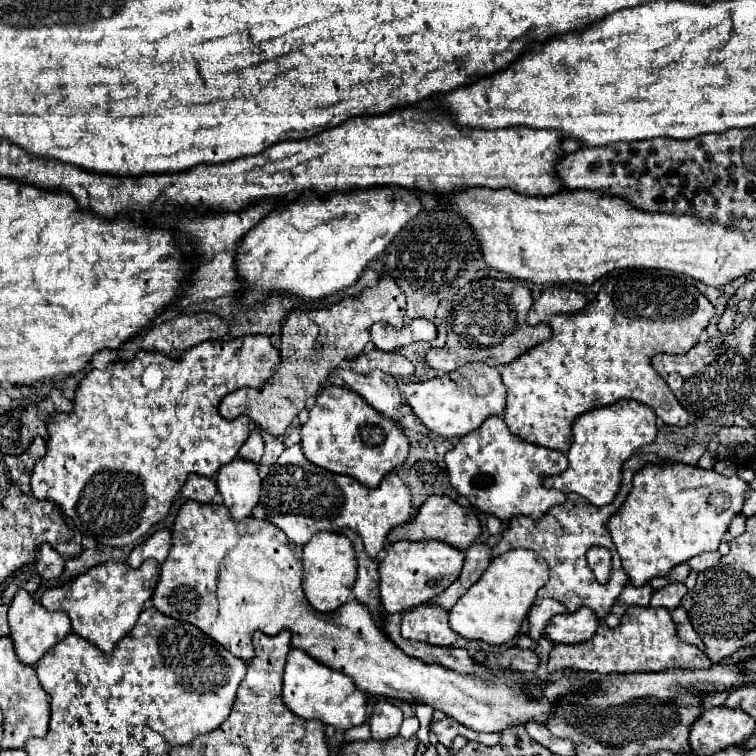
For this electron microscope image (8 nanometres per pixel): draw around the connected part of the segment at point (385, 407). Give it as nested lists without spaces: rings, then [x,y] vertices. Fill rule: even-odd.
[[[337,368],[329,382],[335,386],[345,386],[361,394],[375,410],[379,410],[387,418],[397,418],[397,408],[401,406],[401,394],[393,376],[375,370],[371,374],[359,374],[353,370]]]

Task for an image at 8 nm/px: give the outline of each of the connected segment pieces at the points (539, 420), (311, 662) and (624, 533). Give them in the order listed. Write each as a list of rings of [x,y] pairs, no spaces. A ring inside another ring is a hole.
[[[661,270],[615,272],[615,276],[609,276],[607,284],[599,290],[597,298],[587,308],[575,314],[555,314],[551,318],[553,336],[547,342],[541,342],[539,346],[531,348],[519,360],[507,364],[501,370],[503,382],[507,386],[507,408],[503,414],[505,424],[521,440],[551,450],[559,450],[563,454],[569,450],[573,442],[571,426],[577,416],[593,410],[595,406],[613,404],[621,398],[633,398],[639,400],[641,404],[647,404],[665,424],[671,426],[689,424],[685,408],[677,402],[669,386],[663,382],[663,378],[651,368],[651,358],[659,352],[667,354],[689,352],[697,344],[699,334],[707,328],[713,316],[715,308],[711,306],[711,302],[693,284],[685,282],[679,276]]]
[[[293,648],[287,656],[283,674],[283,704],[299,718],[321,720],[337,730],[349,730],[367,720],[367,696],[355,686],[353,678],[315,662],[315,658],[297,648]]]
[[[671,462],[669,466],[643,466],[633,478],[633,490],[627,496],[625,504],[609,518],[607,530],[617,546],[617,552],[623,560],[623,570],[629,574],[635,586],[643,586],[655,576],[667,576],[671,568],[691,560],[703,552],[715,552],[727,532],[733,516],[743,508],[743,496],[749,490],[749,484],[737,476],[721,476],[715,470],[703,470],[697,466],[687,466],[681,462]]]

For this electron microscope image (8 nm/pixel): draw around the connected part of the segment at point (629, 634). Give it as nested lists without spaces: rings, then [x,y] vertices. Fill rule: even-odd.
[[[631,606],[627,612],[631,616],[625,616],[617,628],[605,626],[605,622],[599,624],[597,632],[593,638],[579,642],[579,644],[557,644],[553,646],[549,654],[549,672],[559,672],[559,670],[577,670],[577,672],[597,672],[597,674],[629,674],[629,672],[663,672],[671,668],[681,668],[681,670],[695,670],[695,668],[709,668],[713,662],[693,644],[687,644],[685,640],[679,638],[675,630],[675,622],[671,620],[671,614],[667,608],[641,608],[641,606]]]

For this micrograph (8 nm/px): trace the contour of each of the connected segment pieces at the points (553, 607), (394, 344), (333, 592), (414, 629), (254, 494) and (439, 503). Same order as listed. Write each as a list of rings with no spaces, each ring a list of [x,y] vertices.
[[[537,598],[533,608],[531,608],[531,612],[529,612],[529,624],[531,624],[529,636],[533,640],[539,640],[543,630],[545,630],[545,626],[549,624],[549,620],[555,614],[567,614],[567,608],[555,598],[543,598],[543,600]]]
[[[375,322],[371,326],[371,340],[375,344],[375,348],[379,350],[399,350],[405,344],[409,344],[413,340],[413,336],[417,338],[417,334],[413,334],[409,330],[409,324],[405,324],[401,330],[395,330],[393,326],[385,324],[385,322]]]
[[[319,532],[303,546],[303,590],[309,604],[319,612],[333,612],[351,600],[351,582],[355,582],[355,552],[347,536]]]
[[[423,604],[411,612],[405,612],[401,622],[401,634],[407,640],[435,646],[453,646],[459,638],[449,628],[449,612],[435,604]]]
[[[235,458],[231,464],[225,464],[217,472],[215,482],[233,520],[243,520],[251,516],[251,510],[259,502],[261,492],[261,478],[257,474],[255,462]]]
[[[429,496],[427,502],[419,508],[417,518],[413,518],[411,522],[405,522],[403,526],[397,526],[389,534],[387,542],[393,544],[401,538],[407,538],[407,540],[441,540],[441,542],[447,542],[447,544],[459,548],[459,550],[467,550],[479,534],[481,534],[481,526],[479,526],[479,520],[471,508],[459,506],[449,496]]]

